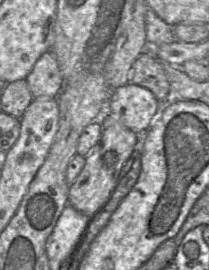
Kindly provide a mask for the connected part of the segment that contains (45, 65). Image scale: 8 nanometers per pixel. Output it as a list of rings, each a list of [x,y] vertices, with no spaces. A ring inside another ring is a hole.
[[[51,49],[36,61],[26,81],[34,98],[58,97],[63,89],[64,79]]]

